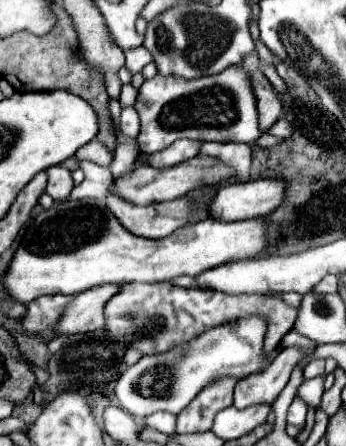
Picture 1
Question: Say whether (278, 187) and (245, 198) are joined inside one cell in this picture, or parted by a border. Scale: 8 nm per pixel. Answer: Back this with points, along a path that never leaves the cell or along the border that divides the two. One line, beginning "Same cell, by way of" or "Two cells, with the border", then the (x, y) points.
Same cell, by way of (261, 196)

